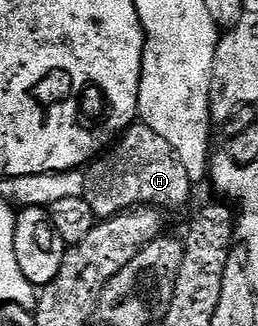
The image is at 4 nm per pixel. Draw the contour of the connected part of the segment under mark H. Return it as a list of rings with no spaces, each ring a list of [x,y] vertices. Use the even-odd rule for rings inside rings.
[[[139,121],[133,123],[127,131],[123,132],[119,142],[107,153],[101,154],[87,168],[87,171],[88,176],[84,179],[82,196],[93,209],[95,218],[100,221],[113,219],[116,215],[123,214],[124,211],[132,210],[133,207],[155,207],[157,209],[184,207],[192,195],[192,190],[194,190],[192,178],[186,173],[182,161],[178,161],[174,149],[170,149],[167,141],[163,137],[158,137],[158,133],[154,133],[154,129],[150,129],[145,123]]]

